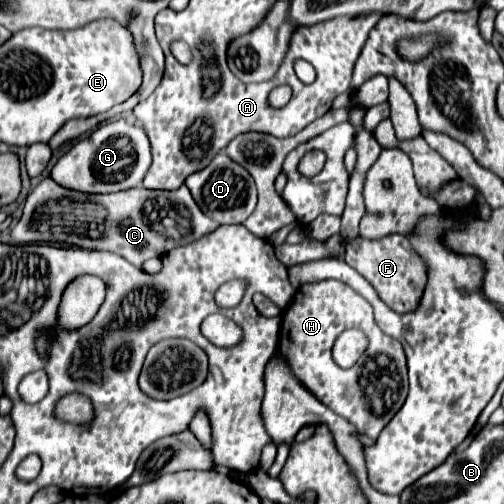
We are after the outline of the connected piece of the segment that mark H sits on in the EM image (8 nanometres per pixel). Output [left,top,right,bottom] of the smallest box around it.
[278,280,408,438]

